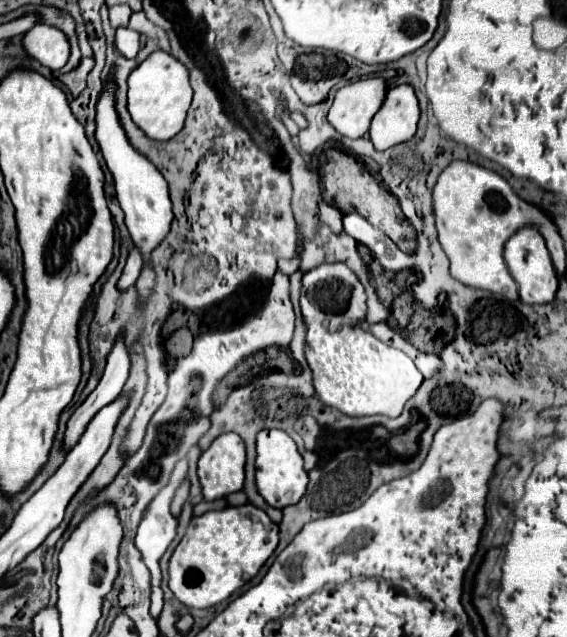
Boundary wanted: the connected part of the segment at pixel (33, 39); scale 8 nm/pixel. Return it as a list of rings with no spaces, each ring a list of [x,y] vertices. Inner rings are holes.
[[[51,25],[31,27],[29,33],[25,33],[21,45],[31,59],[37,59],[51,71],[61,69],[69,59],[69,43],[65,35]]]

